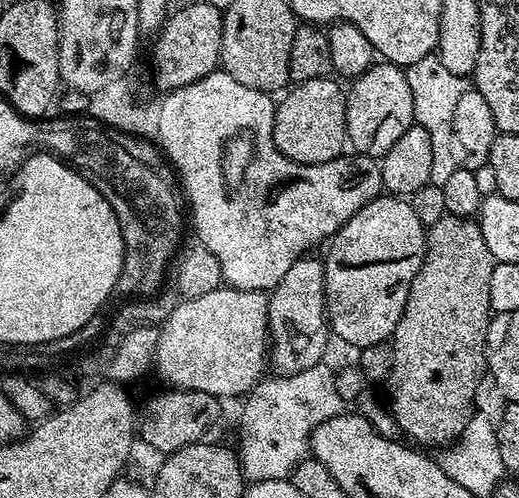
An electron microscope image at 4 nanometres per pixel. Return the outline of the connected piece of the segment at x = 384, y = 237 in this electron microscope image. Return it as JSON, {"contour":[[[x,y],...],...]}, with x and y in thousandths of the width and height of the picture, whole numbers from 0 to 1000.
{"contour":[[[736,390],[721,394],[715,406],[707,406],[697,414],[676,440],[659,454],[659,458],[642,472],[640,482],[632,484],[630,496],[624,500],[622,528],[626,534],[626,622],[634,631],[634,657],[640,673],[661,679],[667,687],[690,701],[711,695],[723,695],[726,689],[744,689],[755,677],[761,655],[769,655],[769,639],[776,631],[776,614],[784,614],[784,590],[792,582],[792,566],[800,558],[800,550],[807,550],[811,528],[819,516],[819,470],[823,452],[807,438],[807,430],[796,420],[794,408],[786,400],[771,394],[751,394]]]}

